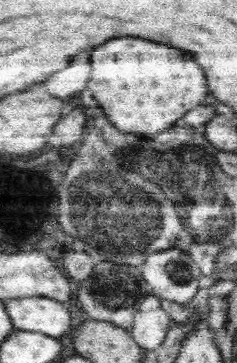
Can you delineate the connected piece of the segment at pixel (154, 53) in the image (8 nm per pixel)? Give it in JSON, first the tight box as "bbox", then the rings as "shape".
{"bbox":[88,38,208,134],"shape":[[[112,38],[100,44],[92,52],[92,78],[88,82],[88,90],[100,102],[100,108],[106,112],[110,122],[118,126],[118,130],[132,134],[158,134],[172,128],[172,124],[188,110],[201,105],[208,94],[204,70],[194,62],[190,52],[144,38]]]}

